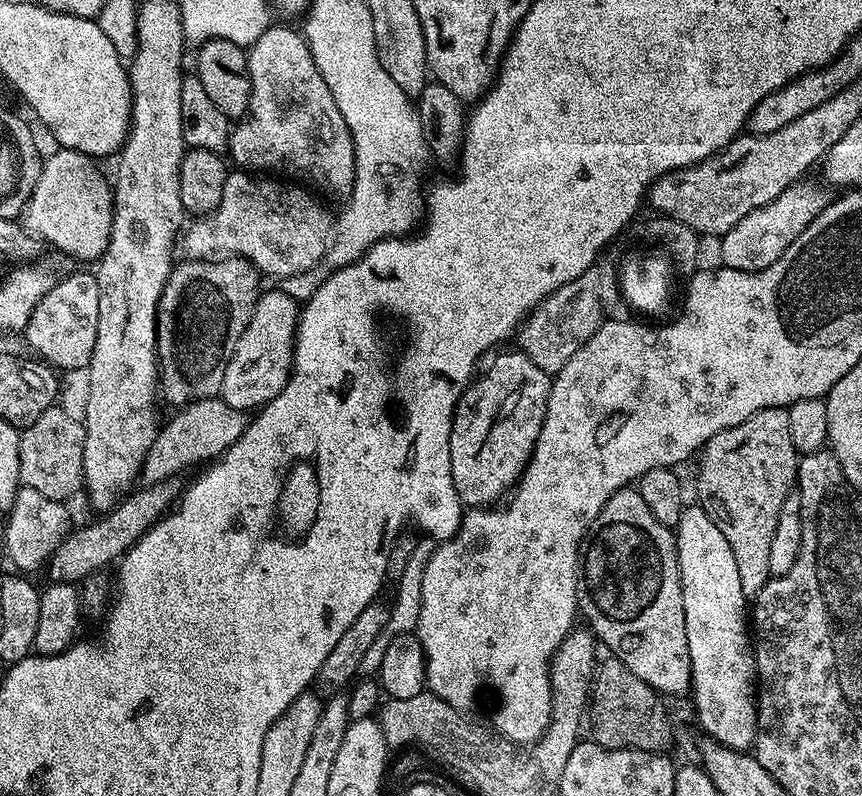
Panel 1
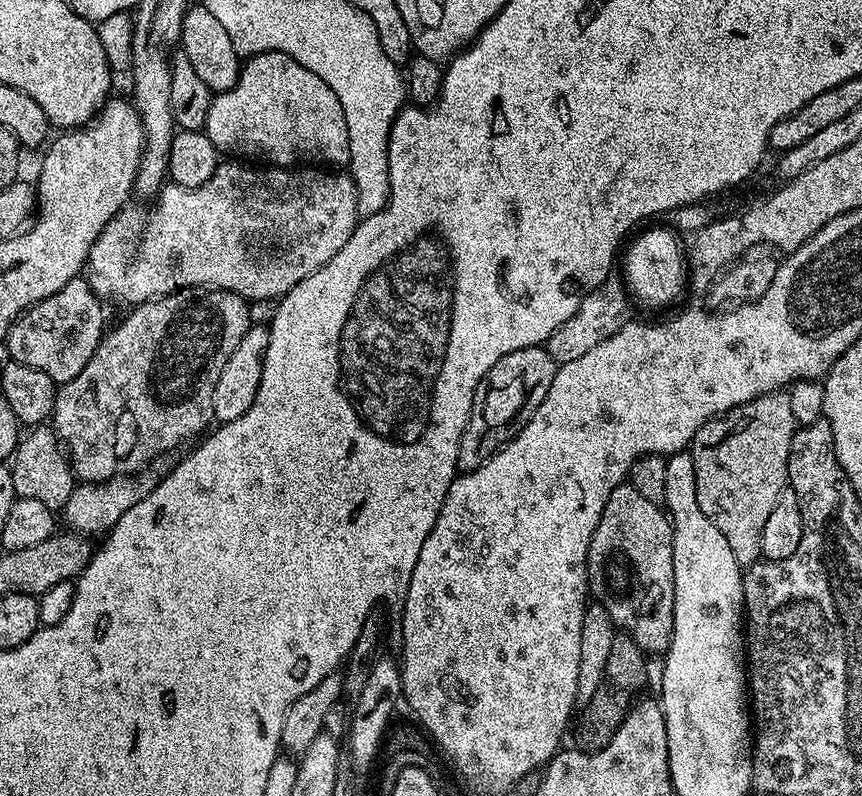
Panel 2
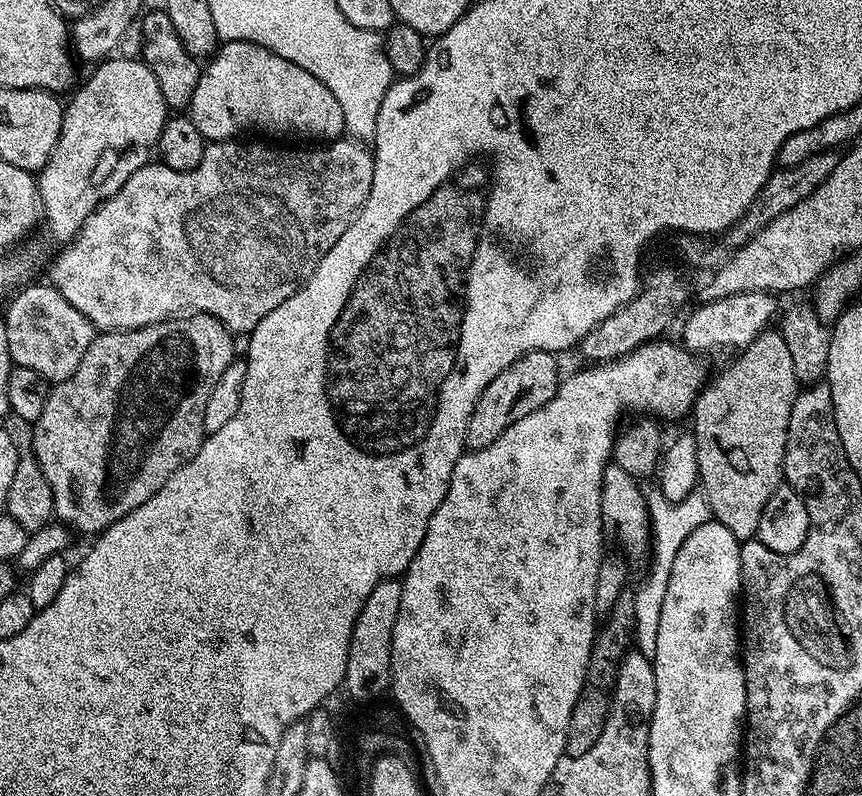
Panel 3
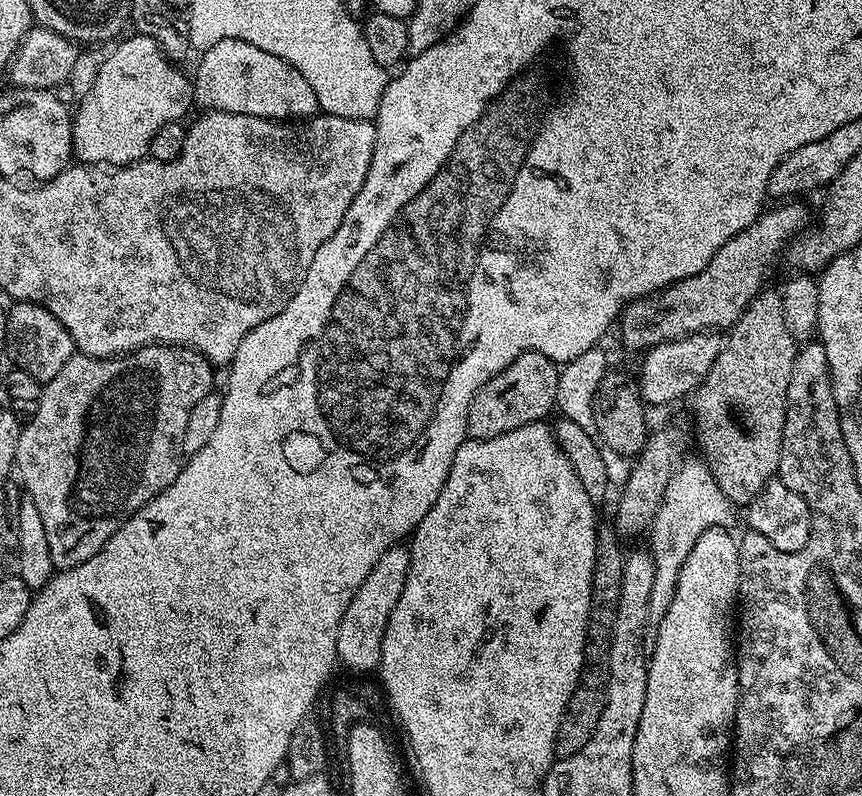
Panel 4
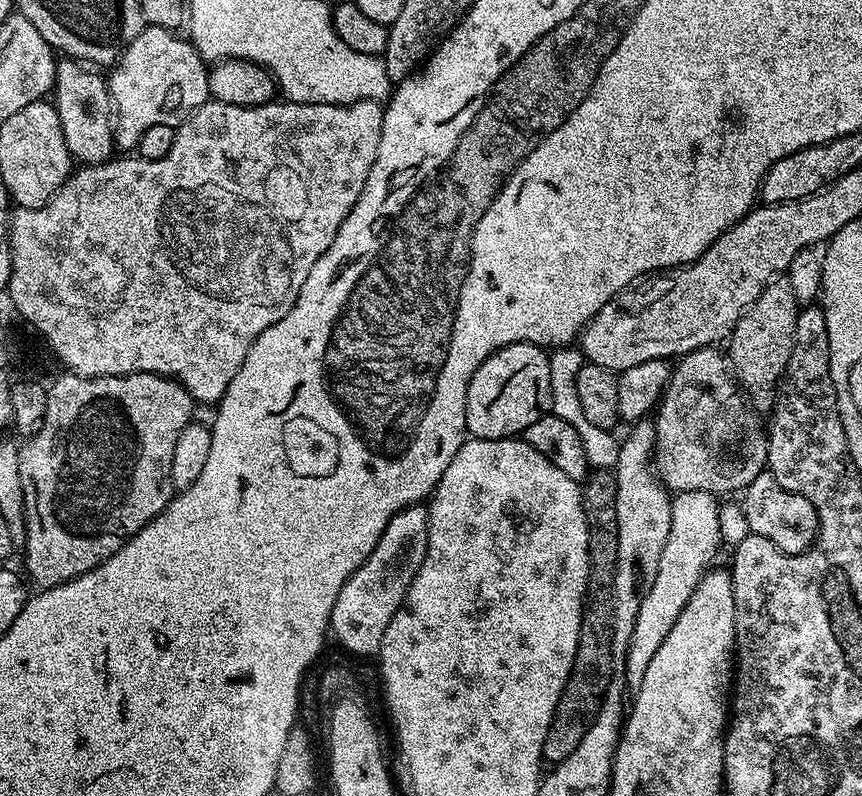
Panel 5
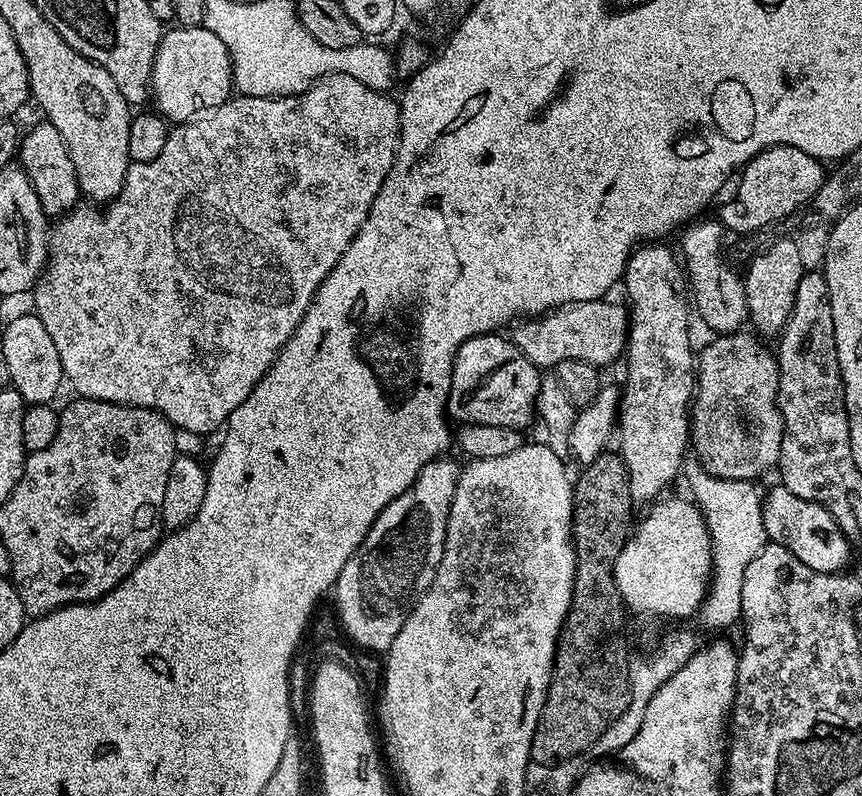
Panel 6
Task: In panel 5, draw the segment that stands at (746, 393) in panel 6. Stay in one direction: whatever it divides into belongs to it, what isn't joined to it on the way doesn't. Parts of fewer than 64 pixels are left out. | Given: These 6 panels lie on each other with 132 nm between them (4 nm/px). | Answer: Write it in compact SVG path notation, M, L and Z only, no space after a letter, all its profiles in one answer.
M719 347L696 348L679 357L677 364L680 365L672 368L672 379L654 414L656 475L665 488L676 494L686 491L743 493L750 482L754 482L754 478L765 471L768 463L768 433L765 425L760 425L761 417L750 407L725 353Z

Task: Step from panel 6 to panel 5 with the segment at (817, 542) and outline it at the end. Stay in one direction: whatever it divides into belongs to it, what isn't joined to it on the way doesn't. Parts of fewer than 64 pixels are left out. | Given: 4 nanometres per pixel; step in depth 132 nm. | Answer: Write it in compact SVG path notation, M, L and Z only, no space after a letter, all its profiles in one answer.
M767 470L760 472L758 478L754 478L754 482L750 482L750 486L744 489L742 499L744 501L739 501L738 507L744 511L751 535L774 542L778 550L791 556L806 552L812 547L820 526L814 506L810 506L810 502L802 498L802 494L794 494L778 486L771 472Z

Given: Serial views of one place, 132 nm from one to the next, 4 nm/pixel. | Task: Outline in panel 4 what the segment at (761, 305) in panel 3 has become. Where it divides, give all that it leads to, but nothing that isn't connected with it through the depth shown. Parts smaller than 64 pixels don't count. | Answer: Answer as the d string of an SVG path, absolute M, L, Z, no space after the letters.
M716 334L683 336L677 340L663 340L643 353L644 365L638 375L638 387L645 405L672 404L683 396L691 397L704 379L710 366L718 358L722 347L721 337Z

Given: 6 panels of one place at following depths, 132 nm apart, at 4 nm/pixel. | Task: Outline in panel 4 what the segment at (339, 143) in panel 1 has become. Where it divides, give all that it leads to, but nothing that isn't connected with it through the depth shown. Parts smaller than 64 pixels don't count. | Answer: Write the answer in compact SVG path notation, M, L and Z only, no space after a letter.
M223 40L222 42L218 42L214 46L203 49L201 56L204 57L201 58L200 65L198 65L196 68L196 80L194 76L194 100L197 105L199 103L201 104L201 109L211 110L214 112L233 112L234 114L246 114L247 116L257 116L258 118L266 118L267 120L275 120L277 122L296 122L299 121L301 118L311 118L320 112L320 103L318 102L318 98L314 94L314 90L310 86L310 82L306 82L306 78L302 78L302 74L300 73L300 71L297 70L297 68L295 68L294 66L290 66L290 62L286 62L282 58L278 58L277 56L275 56L274 54L270 54L266 50L258 50L258 46L250 46L250 42L242 42L241 40Z

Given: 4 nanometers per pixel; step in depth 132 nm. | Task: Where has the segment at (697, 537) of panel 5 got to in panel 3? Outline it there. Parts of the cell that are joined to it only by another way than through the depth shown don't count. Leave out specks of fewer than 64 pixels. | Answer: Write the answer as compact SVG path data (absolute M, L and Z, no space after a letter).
M646 482L641 485L643 498L648 508L648 520L651 522L652 542L650 545L650 568L642 584L633 593L635 612L635 634L633 636L635 649L650 661L655 661L658 644L658 625L661 621L662 604L666 598L669 586L670 571L678 550L682 548L686 538L711 519L708 502L703 493L695 492L688 495L682 502L672 503L662 494L659 485Z

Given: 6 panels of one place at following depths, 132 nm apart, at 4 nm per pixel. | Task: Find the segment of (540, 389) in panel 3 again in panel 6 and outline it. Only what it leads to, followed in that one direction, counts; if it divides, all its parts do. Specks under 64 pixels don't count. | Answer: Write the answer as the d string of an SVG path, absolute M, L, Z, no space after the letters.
M489 334L487 336L475 336L466 342L462 342L462 346L458 346L456 357L452 363L452 373L450 374L450 390L448 391L448 403L446 411L453 421L460 424L481 424L482 426L510 426L521 430L527 429L526 426L537 415L536 400L539 398L540 379L542 377L541 369L536 367L534 362L530 362L530 358L526 358L526 354L522 354L522 350L518 350L511 339L500 337L500 334Z

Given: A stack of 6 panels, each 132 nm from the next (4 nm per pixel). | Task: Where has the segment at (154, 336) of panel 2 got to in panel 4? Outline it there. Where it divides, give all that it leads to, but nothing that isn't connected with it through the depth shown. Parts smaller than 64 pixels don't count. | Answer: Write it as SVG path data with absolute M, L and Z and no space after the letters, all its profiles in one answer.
M147 344L144 348L138 348L135 352L118 356L86 356L73 354L66 362L62 370L45 383L40 390L40 401L36 403L31 413L29 424L25 423L20 430L20 437L16 443L15 471L20 472L18 477L23 491L38 506L38 514L42 514L42 527L46 530L46 543L50 546L50 558L53 569L63 570L73 568L98 554L102 546L117 532L122 525L130 519L144 504L149 504L162 490L166 490L178 478L182 467L182 434L186 434L186 421L190 418L190 410L202 398L206 398L208 392L213 391L212 384L213 365L204 355L195 348L181 348L170 344Z

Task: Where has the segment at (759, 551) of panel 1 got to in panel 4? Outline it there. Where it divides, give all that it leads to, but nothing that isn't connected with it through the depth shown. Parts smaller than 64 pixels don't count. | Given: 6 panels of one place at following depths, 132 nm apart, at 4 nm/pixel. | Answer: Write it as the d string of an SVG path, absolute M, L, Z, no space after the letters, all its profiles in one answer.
M761 290L732 325L727 333L728 340L726 336L714 366L710 366L708 377L694 393L696 436L704 451L702 459L726 498L735 506L751 504L753 498L780 470L782 430L786 422L786 390L790 386L790 370L794 370L798 341L790 334L790 326L786 326L786 314L782 314L779 291L768 291Z

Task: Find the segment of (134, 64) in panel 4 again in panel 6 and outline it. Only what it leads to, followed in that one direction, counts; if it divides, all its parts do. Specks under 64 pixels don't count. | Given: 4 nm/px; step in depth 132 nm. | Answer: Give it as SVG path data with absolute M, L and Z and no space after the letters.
M172 26L160 37L160 45L154 58L152 67L152 82L150 85L150 96L156 105L155 111L169 122L183 122L193 119L203 113L209 112L211 108L222 106L234 92L234 81L232 78L232 59L226 50L226 45L218 34L210 34L210 30L203 26L199 28L186 28L183 26Z

